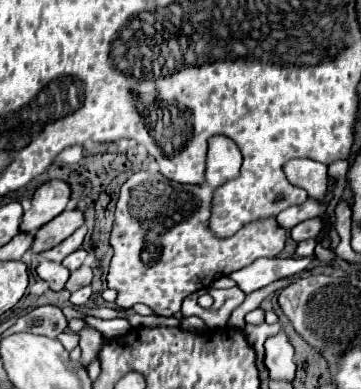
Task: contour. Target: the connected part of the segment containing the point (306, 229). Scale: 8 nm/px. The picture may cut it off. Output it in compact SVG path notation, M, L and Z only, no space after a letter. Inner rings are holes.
M315 217L315 219L307 219L307 221L299 223L295 229L291 229L291 239L293 239L293 241L313 239L313 237L317 237L317 233L321 231L321 227L323 227L323 223L321 223L319 217Z

